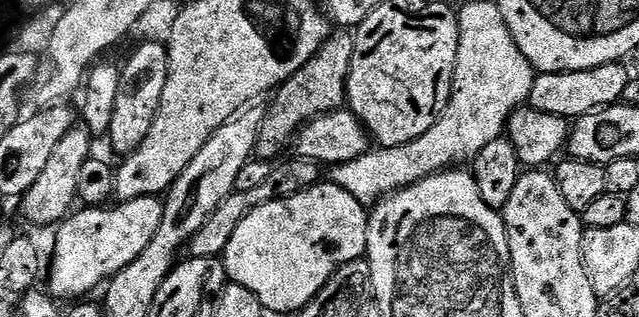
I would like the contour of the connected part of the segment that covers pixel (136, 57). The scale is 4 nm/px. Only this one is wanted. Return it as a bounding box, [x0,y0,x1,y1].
[108,43,170,157]

